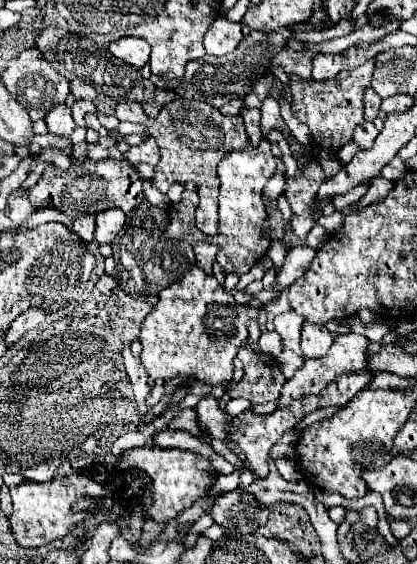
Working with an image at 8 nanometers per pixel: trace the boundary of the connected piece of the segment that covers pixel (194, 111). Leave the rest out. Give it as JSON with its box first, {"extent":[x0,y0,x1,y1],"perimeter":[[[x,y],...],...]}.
{"extent":[115,99,248,195],"perimeter":[[[174,99],[172,103],[164,105],[156,119],[149,118],[137,102],[120,103],[115,109],[115,116],[120,121],[143,124],[148,127],[150,135],[156,139],[160,147],[160,163],[154,167],[154,187],[162,193],[176,183],[194,181],[198,195],[210,195],[210,189],[218,189],[218,163],[238,147],[248,147],[246,127],[240,115],[228,117],[222,115],[216,107],[204,101],[186,101]]]}

